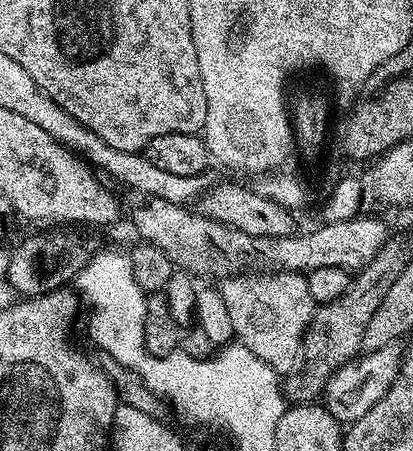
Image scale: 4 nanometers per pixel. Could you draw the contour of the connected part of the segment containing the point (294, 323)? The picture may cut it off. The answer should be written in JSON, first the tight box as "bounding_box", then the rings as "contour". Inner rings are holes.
{"bounding_box":[218,270,314,372],"contour":[[[277,270],[263,276],[265,278],[228,276],[219,283],[218,289],[230,312],[239,345],[250,348],[250,352],[270,364],[272,370],[292,372],[301,361],[304,334],[314,313],[308,279],[294,270]]]}

